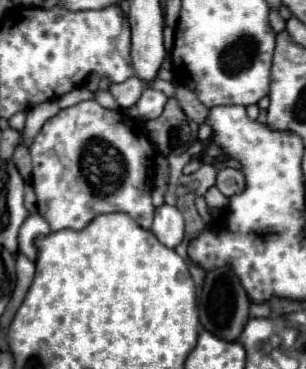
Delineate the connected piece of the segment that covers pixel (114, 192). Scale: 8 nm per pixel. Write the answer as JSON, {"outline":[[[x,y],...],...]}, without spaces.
{"outline":[[[95,100],[79,102],[71,108],[61,110],[57,116],[45,122],[41,132],[35,136],[31,144],[31,160],[33,160],[33,178],[31,186],[37,196],[37,210],[49,222],[51,230],[83,230],[93,218],[111,212],[129,214],[139,226],[145,230],[151,228],[153,222],[153,174],[155,174],[155,148],[151,146],[143,124],[123,112],[113,112],[103,108]]]}

